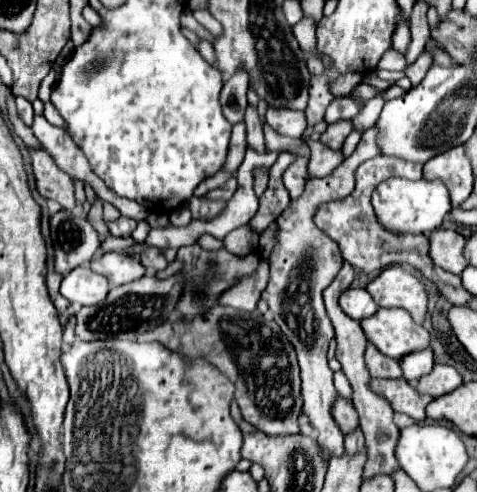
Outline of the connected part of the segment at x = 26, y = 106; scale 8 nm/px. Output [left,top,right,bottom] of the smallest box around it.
[16,98,34,126]

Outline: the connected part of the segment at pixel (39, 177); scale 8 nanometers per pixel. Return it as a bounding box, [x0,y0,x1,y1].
[28,148,76,210]

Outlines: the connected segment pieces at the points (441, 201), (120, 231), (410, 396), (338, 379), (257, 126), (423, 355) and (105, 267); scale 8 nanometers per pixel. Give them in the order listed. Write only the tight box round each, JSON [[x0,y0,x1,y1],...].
[[372,178,452,234],[108,216,136,236],[370,378,432,422],[334,370,352,400],[244,106,266,154],[400,348,434,380],[90,252,146,286]]

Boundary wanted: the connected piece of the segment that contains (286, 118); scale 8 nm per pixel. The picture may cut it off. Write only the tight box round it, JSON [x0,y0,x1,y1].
[266,108,306,138]

